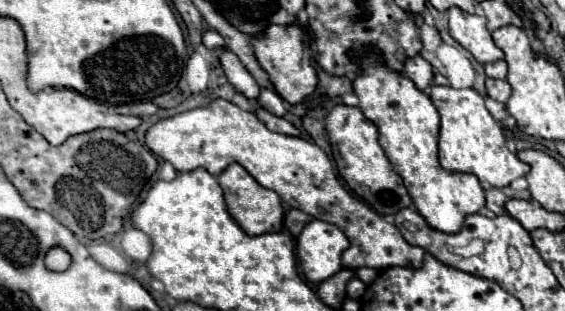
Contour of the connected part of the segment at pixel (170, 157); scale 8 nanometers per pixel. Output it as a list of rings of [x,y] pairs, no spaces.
[[[226,99],[160,119],[146,131],[144,143],[156,157],[172,163],[180,173],[204,167],[212,175],[220,175],[228,165],[240,163],[260,185],[276,191],[290,207],[336,225],[352,241],[348,253],[344,253],[346,269],[372,267],[382,271],[388,267],[418,269],[422,265],[424,249],[408,245],[396,225],[382,221],[376,211],[350,195],[332,171],[332,161],[316,143],[274,133],[254,113],[242,111]]]

